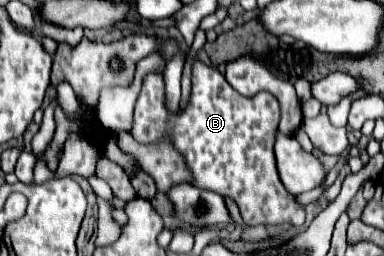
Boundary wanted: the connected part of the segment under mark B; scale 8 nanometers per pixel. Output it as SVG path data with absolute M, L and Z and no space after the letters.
M195 61L191 101L187 109L177 115L171 115L165 109L163 77L157 73L145 77L135 105L131 135L139 143L153 143L163 135L169 135L185 157L195 179L193 183L235 199L247 225L277 225L289 221L299 227L305 221L305 211L295 203L295 197L285 191L273 163L273 133L277 131L277 123L279 103L273 95L257 93L255 97L243 97L229 87L217 69Z

